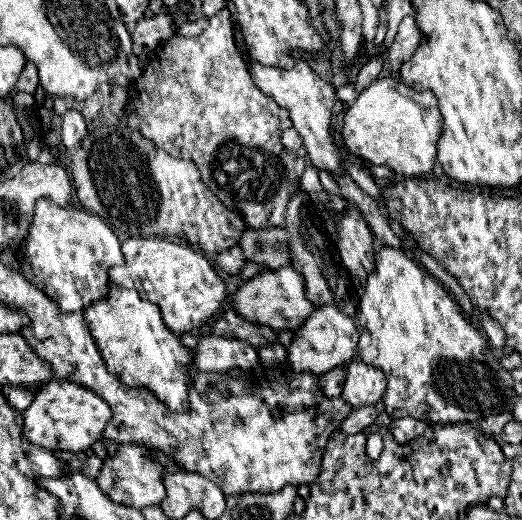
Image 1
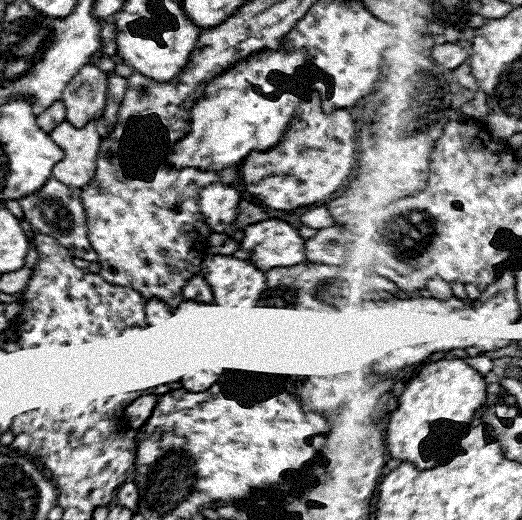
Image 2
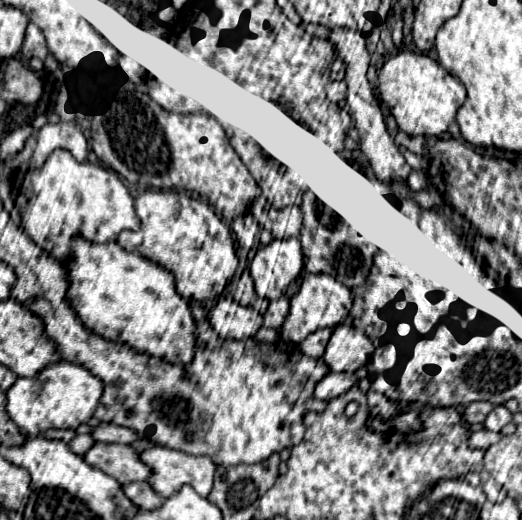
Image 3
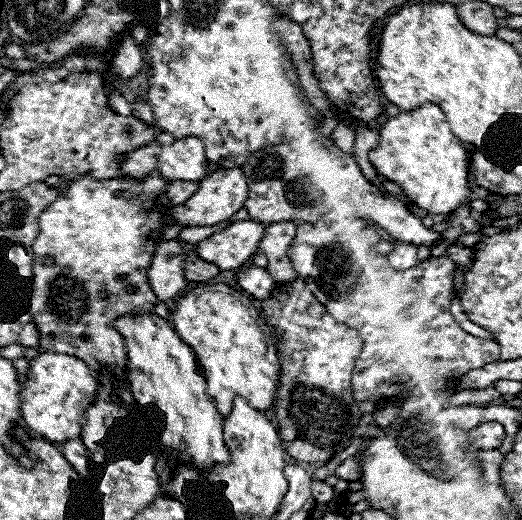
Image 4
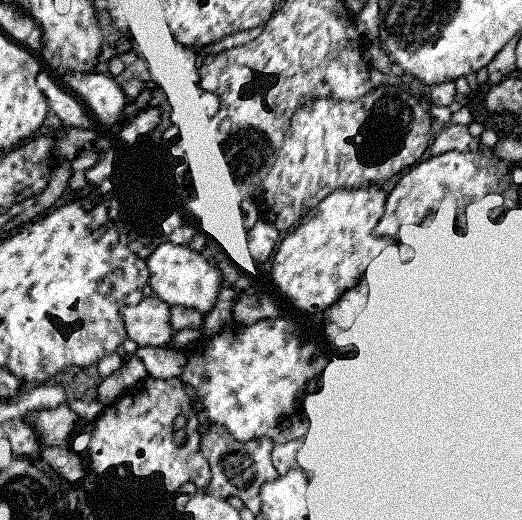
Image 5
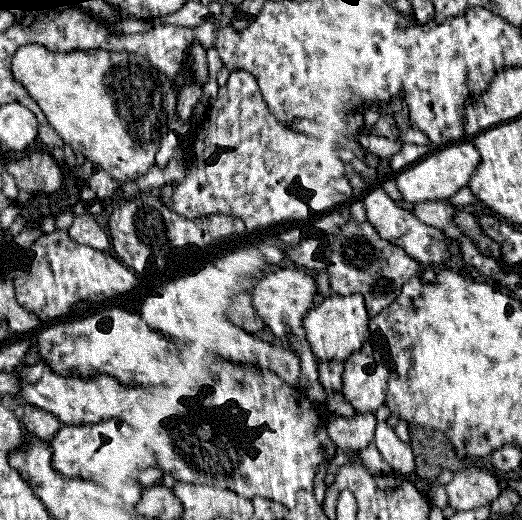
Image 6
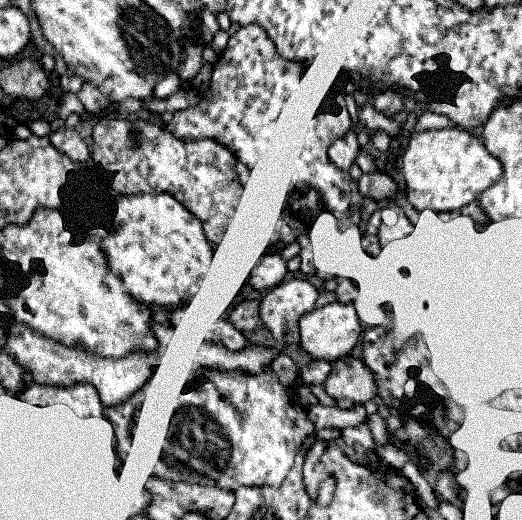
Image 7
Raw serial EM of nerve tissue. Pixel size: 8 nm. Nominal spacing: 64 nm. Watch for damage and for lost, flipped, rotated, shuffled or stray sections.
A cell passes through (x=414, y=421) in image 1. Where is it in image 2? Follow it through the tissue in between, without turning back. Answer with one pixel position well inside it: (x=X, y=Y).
(x=139, y=412)

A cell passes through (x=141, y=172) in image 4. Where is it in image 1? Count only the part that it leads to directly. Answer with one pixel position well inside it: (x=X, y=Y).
(x=362, y=418)

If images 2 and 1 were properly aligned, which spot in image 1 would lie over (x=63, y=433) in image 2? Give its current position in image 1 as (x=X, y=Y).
(x=417, y=509)

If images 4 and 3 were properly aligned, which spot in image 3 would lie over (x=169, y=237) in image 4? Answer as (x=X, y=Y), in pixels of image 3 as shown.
(x=265, y=333)

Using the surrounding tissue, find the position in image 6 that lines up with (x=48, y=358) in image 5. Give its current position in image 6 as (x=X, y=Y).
(x=466, y=427)

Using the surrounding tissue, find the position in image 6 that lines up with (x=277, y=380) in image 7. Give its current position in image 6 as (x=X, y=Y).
(x=285, y=387)

